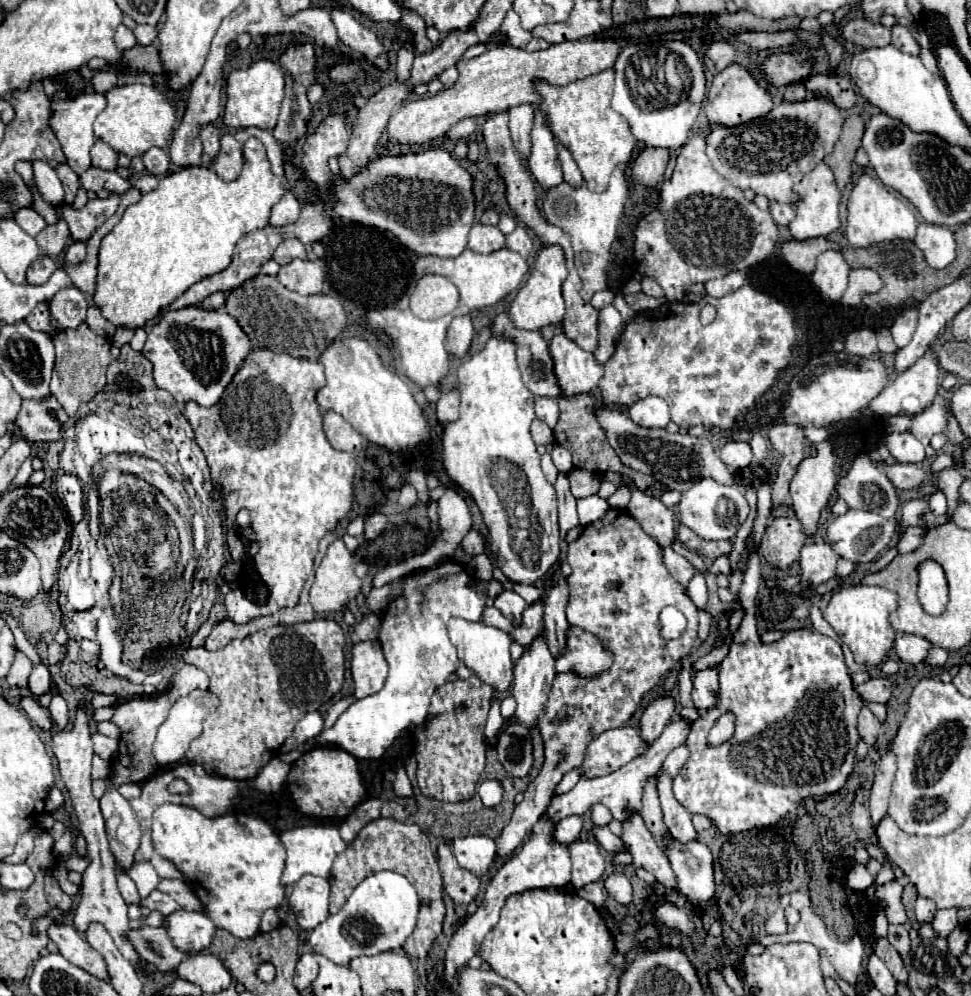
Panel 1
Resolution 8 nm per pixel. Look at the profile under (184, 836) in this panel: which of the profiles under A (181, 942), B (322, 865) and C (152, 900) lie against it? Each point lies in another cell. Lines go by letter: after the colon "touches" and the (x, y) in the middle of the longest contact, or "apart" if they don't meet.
A: touches (210, 919)
B: touches (285, 859)
C: apart

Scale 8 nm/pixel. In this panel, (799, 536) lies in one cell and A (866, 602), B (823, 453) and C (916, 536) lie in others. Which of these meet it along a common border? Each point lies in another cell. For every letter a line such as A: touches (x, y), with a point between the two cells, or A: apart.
A: apart
B: touches (800, 523)
C: apart

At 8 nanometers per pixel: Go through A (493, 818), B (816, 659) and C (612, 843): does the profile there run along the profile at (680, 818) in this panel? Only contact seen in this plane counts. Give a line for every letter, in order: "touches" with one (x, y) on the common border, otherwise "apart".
A: apart
B: touches (677, 799)
C: apart

